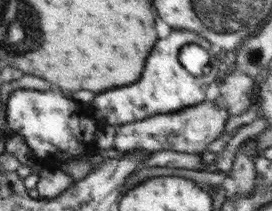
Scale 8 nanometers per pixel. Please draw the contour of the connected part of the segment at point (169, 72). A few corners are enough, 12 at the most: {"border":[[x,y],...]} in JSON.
{"border":[[172,30],[148,54],[144,78],[92,98],[96,118],[117,127],[204,100],[219,66],[192,78],[184,44],[208,40]]}

